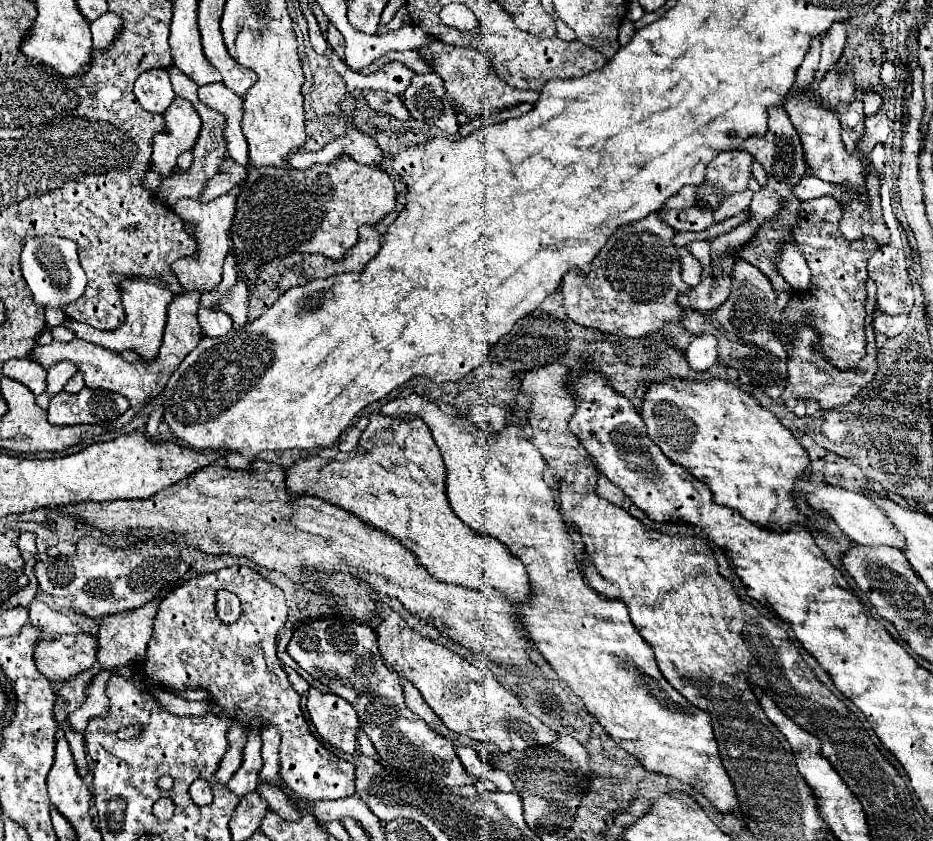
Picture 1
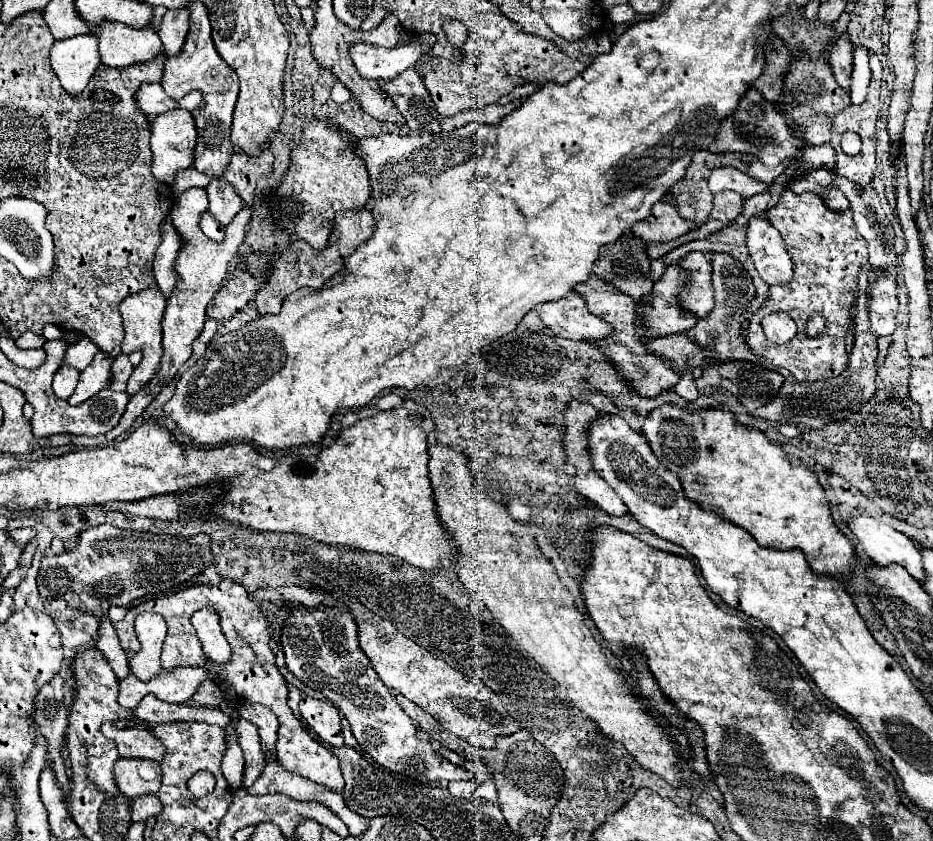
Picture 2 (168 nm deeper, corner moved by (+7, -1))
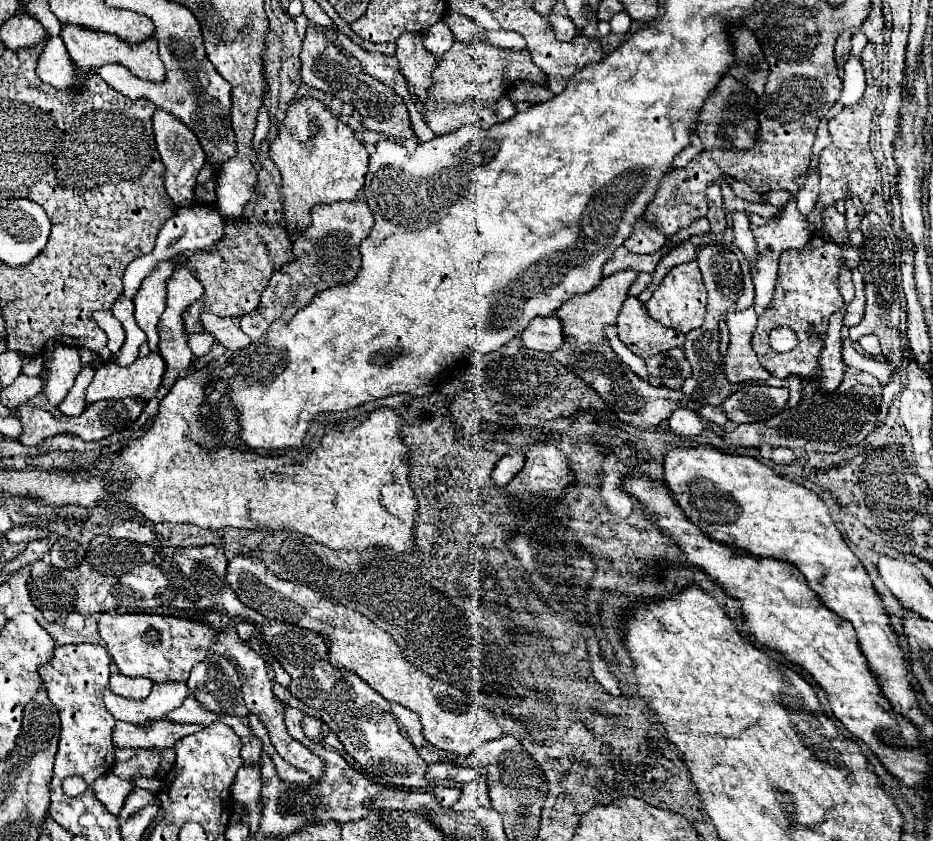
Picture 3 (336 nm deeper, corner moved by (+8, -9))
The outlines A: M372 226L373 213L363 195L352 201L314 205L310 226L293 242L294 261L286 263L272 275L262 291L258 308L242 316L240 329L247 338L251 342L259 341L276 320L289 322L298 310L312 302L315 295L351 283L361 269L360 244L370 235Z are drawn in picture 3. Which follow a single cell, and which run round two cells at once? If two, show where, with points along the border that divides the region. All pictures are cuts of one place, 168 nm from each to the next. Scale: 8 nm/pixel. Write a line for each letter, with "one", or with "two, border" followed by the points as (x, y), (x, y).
A: one

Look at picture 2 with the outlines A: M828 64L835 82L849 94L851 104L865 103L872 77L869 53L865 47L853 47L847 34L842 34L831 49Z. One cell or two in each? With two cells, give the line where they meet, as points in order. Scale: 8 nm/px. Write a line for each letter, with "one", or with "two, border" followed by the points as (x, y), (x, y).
A: two, border (854, 47), (851, 70), (848, 93)

